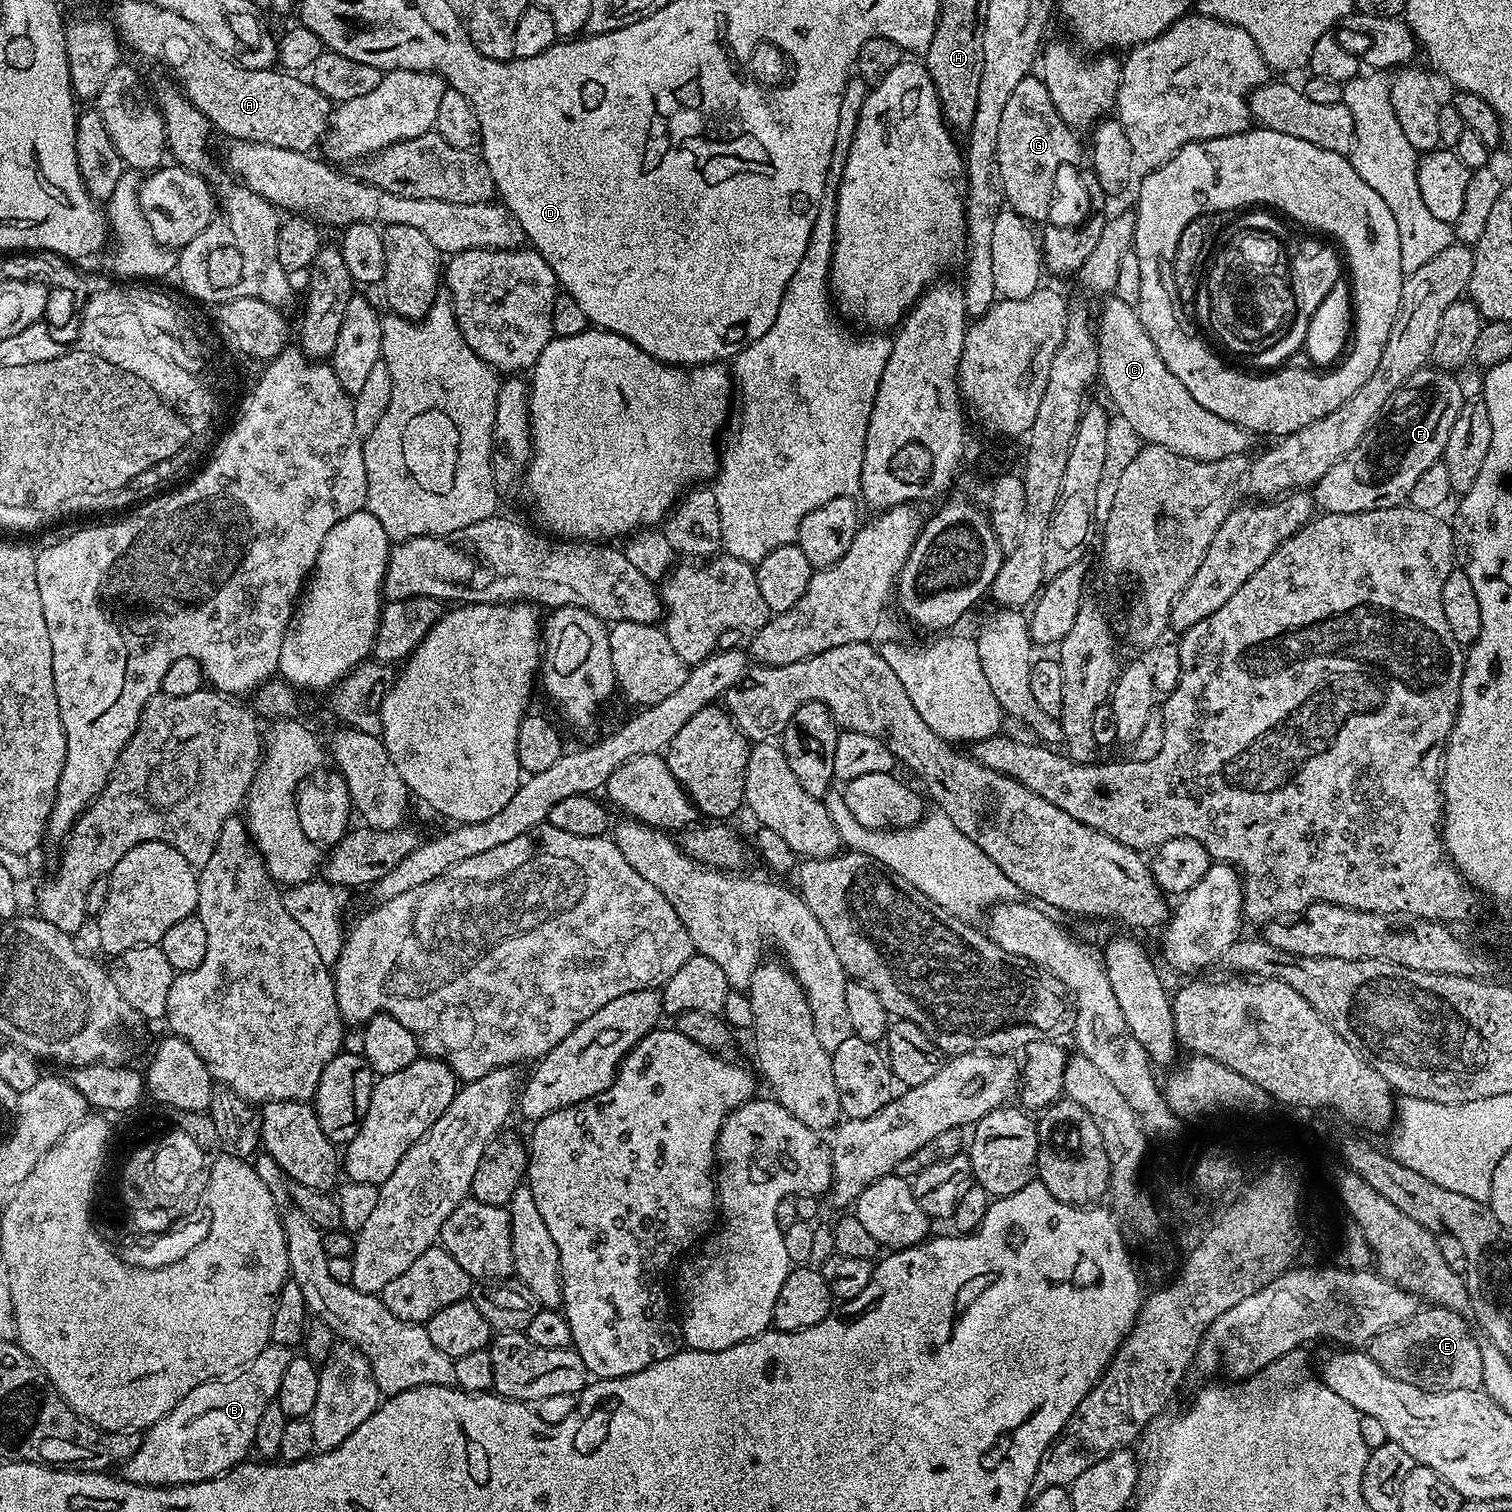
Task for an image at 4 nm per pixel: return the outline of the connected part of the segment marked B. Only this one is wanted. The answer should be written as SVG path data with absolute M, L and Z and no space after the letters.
M269 1343L258 1358L239 1372L194 1386L182 1402L173 1406L170 1414L143 1433L140 1448L122 1465L123 1479L147 1488L169 1488L206 1482L245 1463L249 1459L248 1452L253 1451L258 1418L262 1418L262 1410L275 1401L282 1373L290 1366L293 1355L291 1347Z

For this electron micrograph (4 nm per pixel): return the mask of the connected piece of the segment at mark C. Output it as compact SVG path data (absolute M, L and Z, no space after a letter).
M1108 298L1104 309L1100 312L1100 320L1095 321L1096 345L1098 346L1098 362L1100 363L1099 383L1104 383L1116 412L1132 427L1136 436L1141 436L1144 444L1157 444L1166 446L1166 450L1174 450L1174 454L1182 454L1186 458L1195 460L1217 460L1231 456L1245 455L1249 450L1248 440L1250 434L1240 425L1230 422L1226 418L1218 418L1206 406L1198 406L1194 402L1194 394L1166 370L1166 362L1158 354L1158 346L1150 342L1150 334L1146 334L1146 326L1142 326L1140 315L1133 305L1115 298Z

